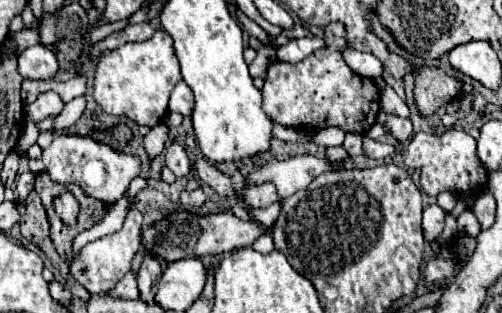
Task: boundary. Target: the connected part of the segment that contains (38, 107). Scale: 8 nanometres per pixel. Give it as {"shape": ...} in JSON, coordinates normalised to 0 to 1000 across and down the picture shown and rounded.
{"shape":[[[94,291],[82,297],[70,329],[50,342],[50,374],[74,393],[94,374],[114,374],[122,355],[125,355],[125,323],[118,316],[118,304],[110,291]]]}

